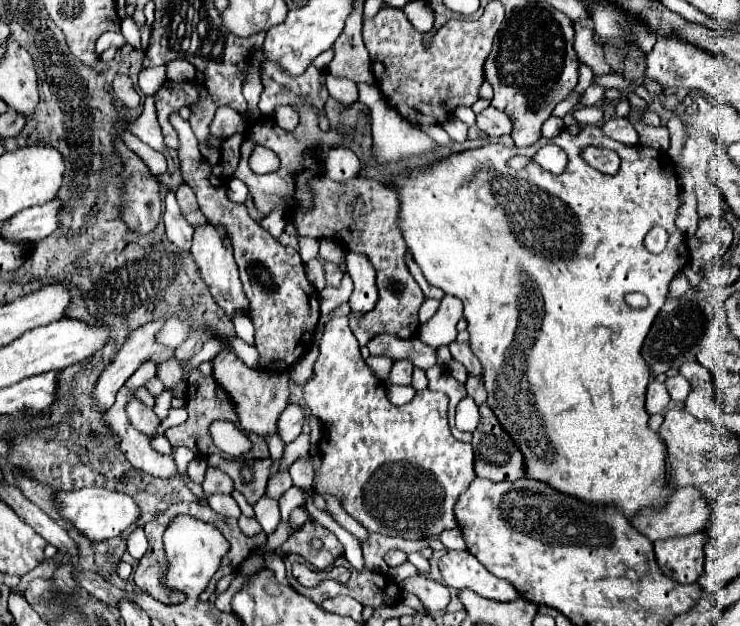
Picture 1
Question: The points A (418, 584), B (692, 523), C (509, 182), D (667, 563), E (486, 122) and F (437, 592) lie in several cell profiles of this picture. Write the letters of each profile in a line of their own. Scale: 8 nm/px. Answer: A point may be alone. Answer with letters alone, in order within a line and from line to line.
A F
B
C
D
E

